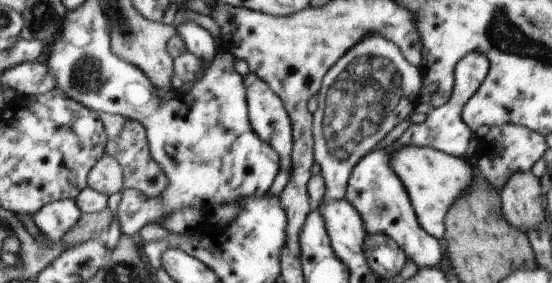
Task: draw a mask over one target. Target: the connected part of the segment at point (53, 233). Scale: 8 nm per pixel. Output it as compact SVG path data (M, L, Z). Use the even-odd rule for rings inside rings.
M59 200L41 208L33 216L33 222L41 230L41 234L49 238L51 244L55 244L57 240L61 240L65 232L69 232L69 228L75 226L79 216L81 216L81 210L77 208L75 200Z

